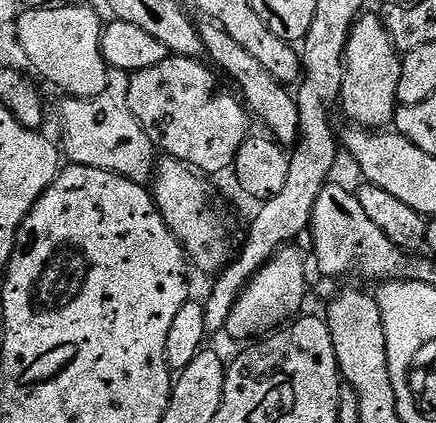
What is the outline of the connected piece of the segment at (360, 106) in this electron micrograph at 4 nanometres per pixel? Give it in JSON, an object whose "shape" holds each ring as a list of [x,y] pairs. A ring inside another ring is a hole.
{"shape":[[[363,16],[355,23],[347,41],[345,76],[343,77],[343,97],[341,110],[347,113],[348,123],[372,132],[382,131],[391,121],[396,121],[397,84],[401,80],[400,51],[396,50],[389,32],[383,27],[382,17]]]}

